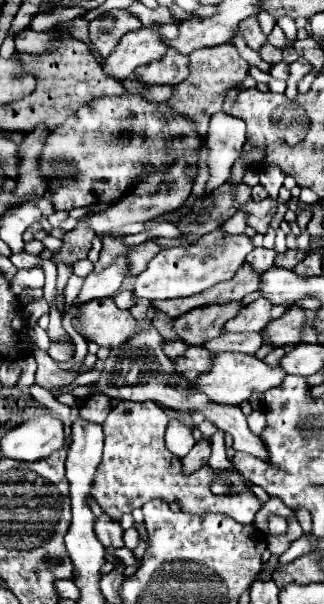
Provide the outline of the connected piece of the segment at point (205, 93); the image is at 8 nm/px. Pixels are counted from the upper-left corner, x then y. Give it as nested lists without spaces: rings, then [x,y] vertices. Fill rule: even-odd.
[[[222,44],[222,46],[214,46],[214,48],[202,48],[202,50],[194,50],[190,56],[190,74],[182,84],[174,86],[174,94],[170,96],[168,104],[186,114],[188,118],[194,120],[198,132],[206,134],[210,118],[222,110],[222,102],[224,96],[230,88],[234,88],[244,76],[248,76],[248,62],[244,62],[236,48],[232,44]]]

